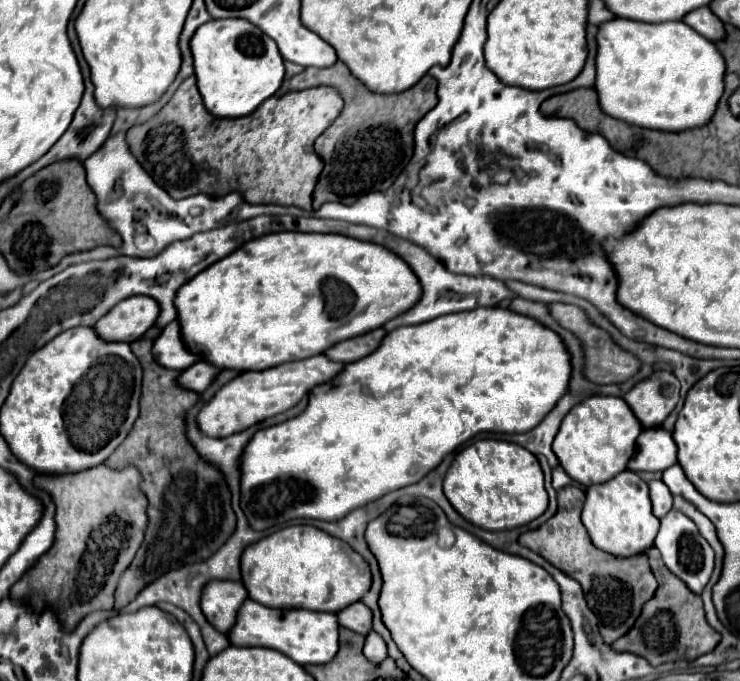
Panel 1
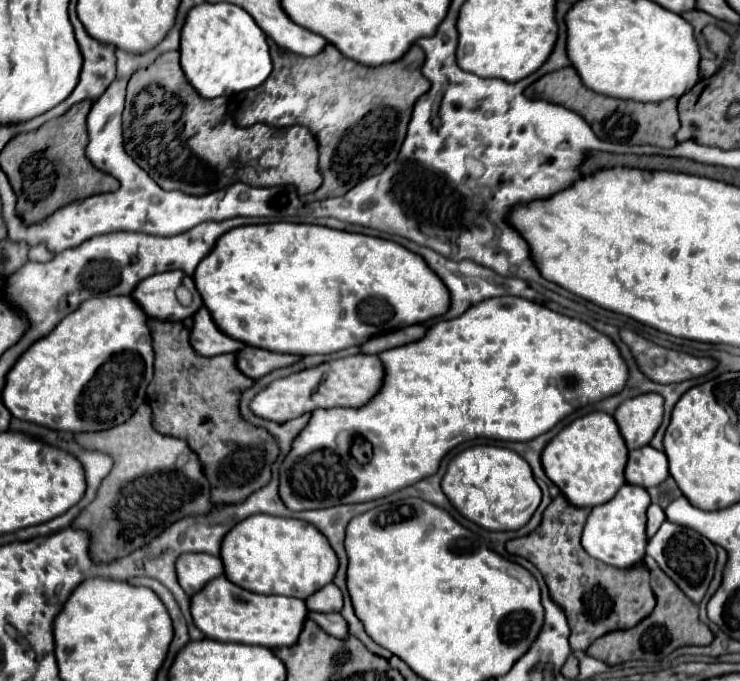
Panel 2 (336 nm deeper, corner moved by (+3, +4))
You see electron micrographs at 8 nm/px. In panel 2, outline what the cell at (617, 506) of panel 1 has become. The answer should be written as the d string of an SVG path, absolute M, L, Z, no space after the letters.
M624 484L616 496L596 508L592 508L584 532L582 546L596 560L602 560L616 568L628 568L644 558L644 548L648 542L646 536L646 508L650 506L650 496L644 488L634 484Z

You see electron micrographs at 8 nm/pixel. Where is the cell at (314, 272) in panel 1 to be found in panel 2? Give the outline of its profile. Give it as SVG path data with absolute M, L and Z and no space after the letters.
M276 222L276 224L254 224L254 226L238 226L230 232L226 232L218 242L216 248L198 264L194 272L194 284L196 290L202 296L204 306L210 310L216 326L228 334L234 340L240 340L248 346L254 348L264 348L270 352L286 352L286 354L296 354L296 356L308 356L308 354L332 354L350 346L360 346L368 338L378 336L382 332L388 332L398 326L410 326L416 322L430 320L434 316L440 316L448 310L448 290L440 282L440 278L426 266L424 258L406 250L404 246L384 240L384 238L374 238L374 236L364 236L364 234L350 234L342 230L332 230L326 226L314 226L314 224L292 224L292 222Z

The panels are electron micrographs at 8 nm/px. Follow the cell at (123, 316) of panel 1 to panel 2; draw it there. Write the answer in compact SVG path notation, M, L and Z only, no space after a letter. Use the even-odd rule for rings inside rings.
M178 270L156 274L148 280L142 280L136 286L136 292L132 292L132 298L138 302L138 306L144 310L148 318L172 322L190 318L202 306L194 280ZM180 284L192 292L192 302L188 306L182 306L176 298L176 290L180 288Z

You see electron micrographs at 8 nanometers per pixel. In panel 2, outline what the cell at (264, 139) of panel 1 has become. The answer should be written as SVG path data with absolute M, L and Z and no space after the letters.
M178 52L162 54L150 68L138 70L126 92L126 110L124 110L124 148L134 158L134 162L144 168L150 178L164 190L178 190L192 196L204 196L222 188L228 188L236 182L280 182L296 186L298 194L310 194L322 184L322 176L316 168L316 138L304 126L292 126L284 130L264 132L264 124L254 124L250 128L240 128L236 120L228 114L226 98L206 100L202 98L192 84L186 80L180 64Z

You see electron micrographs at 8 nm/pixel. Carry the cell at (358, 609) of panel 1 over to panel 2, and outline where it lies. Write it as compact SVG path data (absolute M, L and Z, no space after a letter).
M328 584L326 588L320 588L320 592L310 596L306 600L306 606L308 606L308 610L322 612L322 614L340 612L340 608L344 606L344 598L342 598L340 588L336 588L336 584Z

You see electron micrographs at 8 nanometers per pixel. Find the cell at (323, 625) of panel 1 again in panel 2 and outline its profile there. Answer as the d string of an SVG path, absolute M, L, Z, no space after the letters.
M220 576L220 580L212 580L202 588L202 592L194 594L190 598L190 610L194 624L206 634L206 638L214 638L218 642L258 644L268 648L294 646L308 618L308 606L304 600L254 594L232 584L224 576Z

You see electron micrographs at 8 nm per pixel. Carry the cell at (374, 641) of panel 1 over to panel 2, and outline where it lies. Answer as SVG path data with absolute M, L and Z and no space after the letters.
M310 612L308 618L318 622L330 636L334 638L348 638L348 622L340 614L318 614Z

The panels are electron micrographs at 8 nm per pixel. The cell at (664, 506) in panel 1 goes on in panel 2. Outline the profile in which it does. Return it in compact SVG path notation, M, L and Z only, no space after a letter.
M650 504L646 516L648 516L648 530L646 532L648 532L648 536L652 536L660 528L660 524L666 520L666 516L658 504Z

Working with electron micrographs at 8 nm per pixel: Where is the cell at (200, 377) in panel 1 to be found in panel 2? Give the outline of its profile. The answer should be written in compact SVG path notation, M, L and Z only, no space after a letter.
M246 346L236 354L236 368L240 372L244 372L244 376L248 376L248 378L260 378L260 376L264 376L264 374L268 374L268 372L272 372L276 368L292 364L298 358L300 356L276 354L276 352Z

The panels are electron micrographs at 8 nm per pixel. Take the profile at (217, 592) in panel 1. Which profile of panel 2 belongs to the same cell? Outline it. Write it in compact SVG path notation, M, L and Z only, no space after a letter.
M186 554L178 558L176 572L178 572L178 580L184 592L192 596L194 592L200 592L210 580L222 576L224 568L222 568L222 560L216 556Z

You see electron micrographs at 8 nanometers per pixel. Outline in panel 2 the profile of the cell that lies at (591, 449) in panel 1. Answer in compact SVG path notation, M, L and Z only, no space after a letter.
M590 412L562 428L558 436L546 444L542 452L542 466L546 476L560 488L568 502L574 506L598 506L608 502L626 482L626 458L628 448L620 436L616 420L606 412Z

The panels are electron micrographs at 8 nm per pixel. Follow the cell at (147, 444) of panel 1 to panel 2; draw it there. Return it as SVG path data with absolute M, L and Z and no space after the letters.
M148 320L152 332L152 346L154 346L154 380L150 382L146 394L148 404L152 408L152 426L166 436L174 436L186 440L192 452L198 454L200 464L204 466L204 476L210 482L210 500L216 506L220 504L240 504L260 486L268 484L270 480L270 466L278 456L278 444L274 436L270 436L264 428L256 428L246 424L238 414L238 400L240 392L252 386L252 380L246 378L242 372L236 372L236 354L222 354L204 358L192 352L188 342L188 328L182 322L160 322Z

